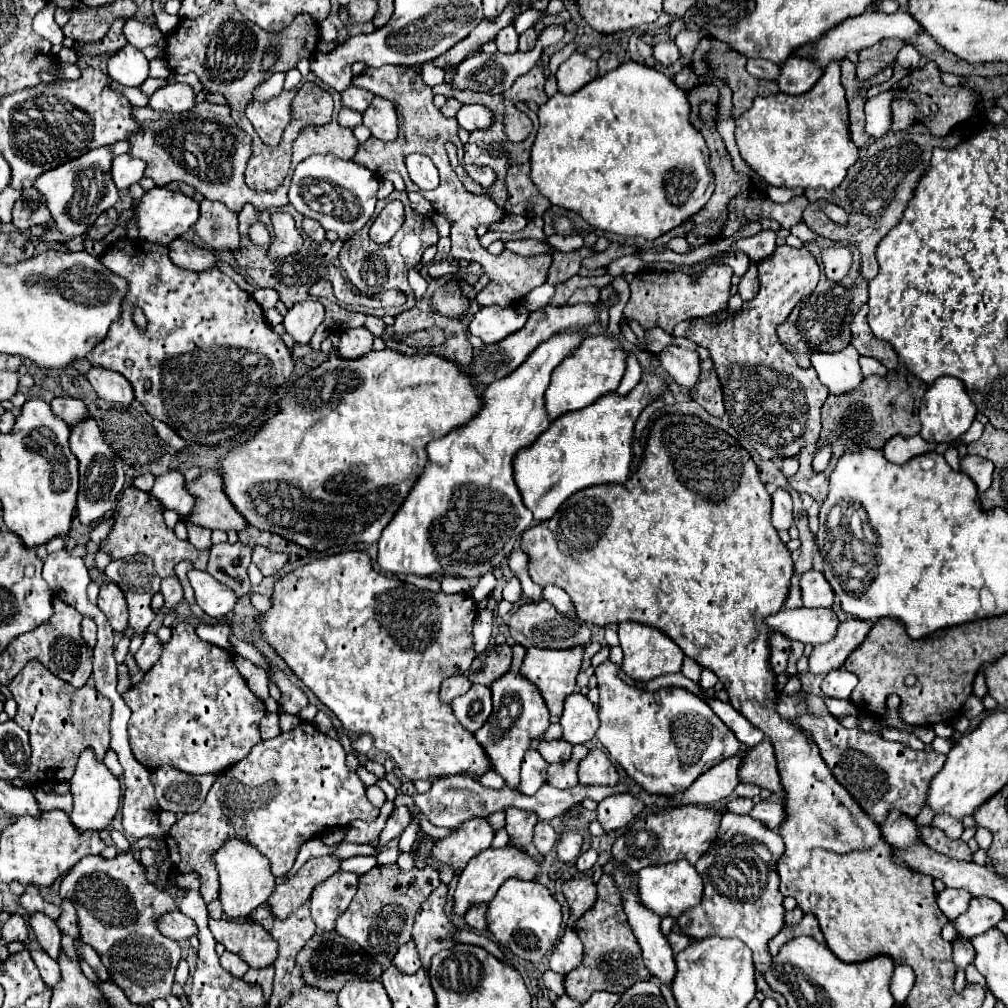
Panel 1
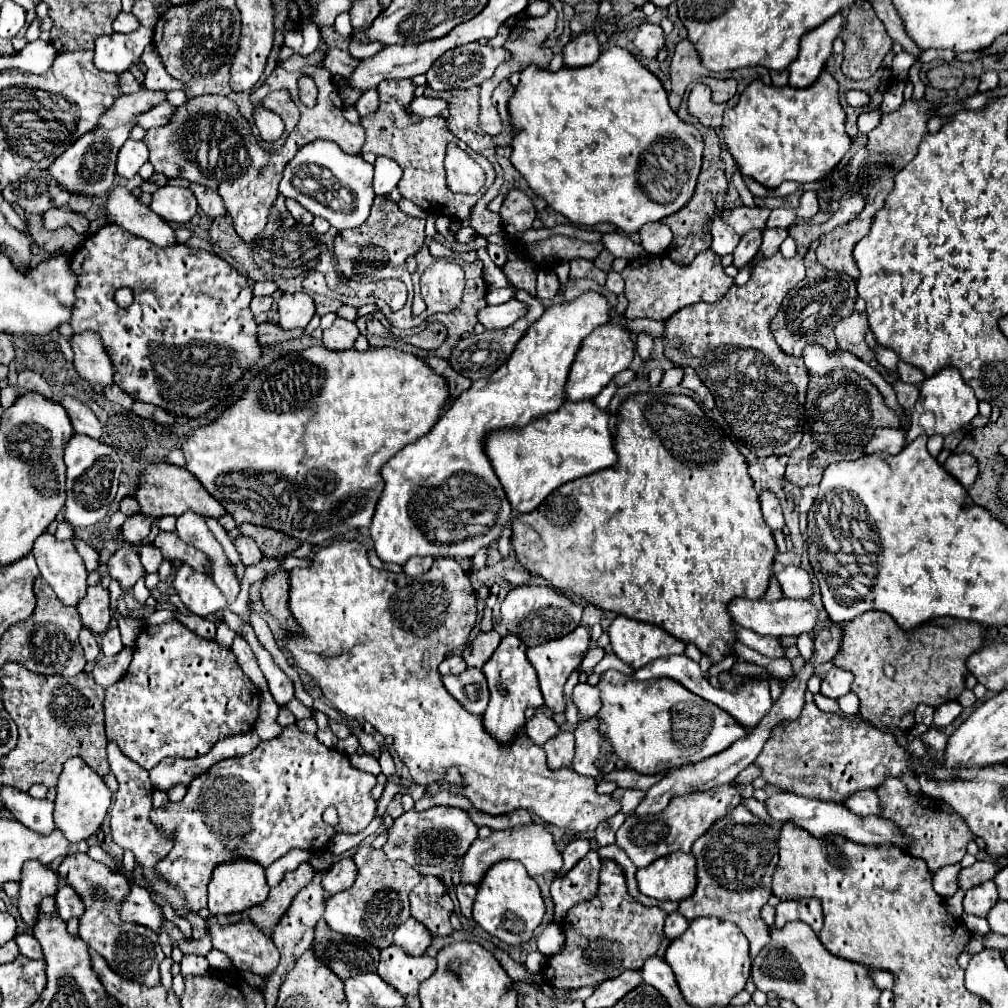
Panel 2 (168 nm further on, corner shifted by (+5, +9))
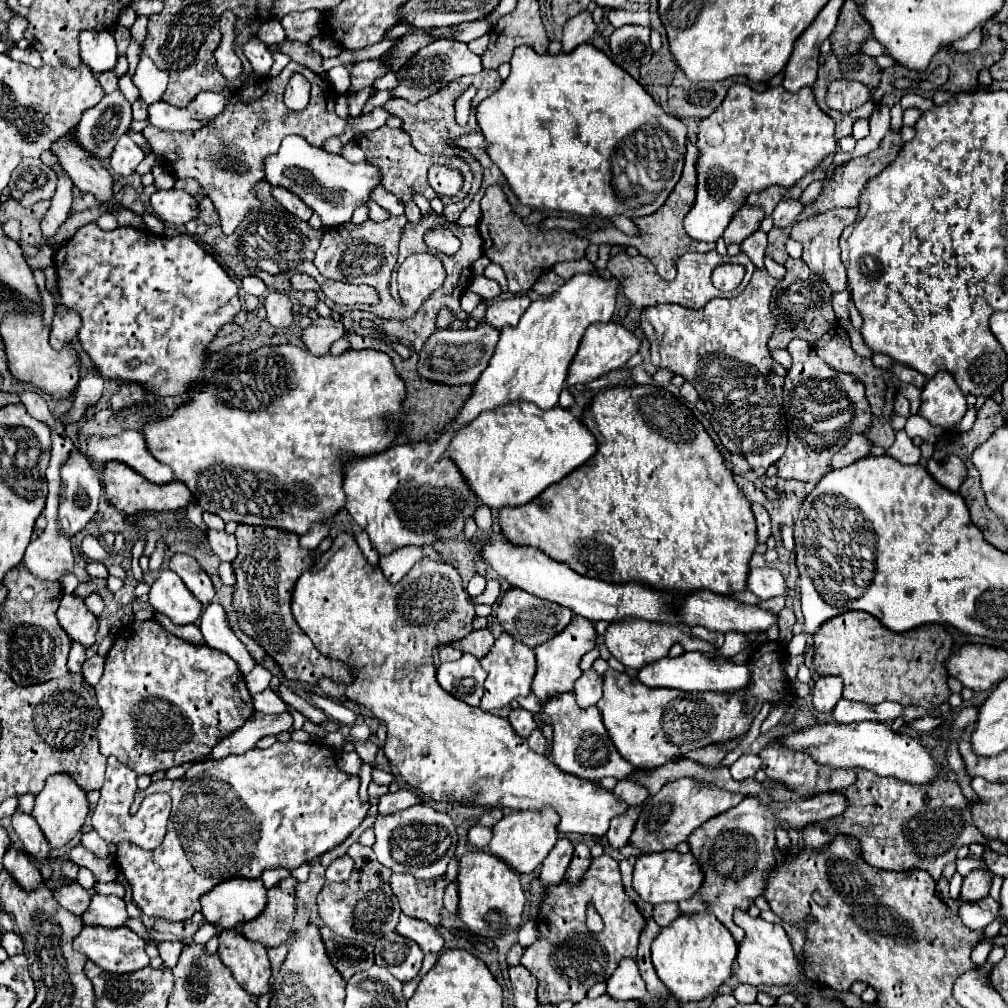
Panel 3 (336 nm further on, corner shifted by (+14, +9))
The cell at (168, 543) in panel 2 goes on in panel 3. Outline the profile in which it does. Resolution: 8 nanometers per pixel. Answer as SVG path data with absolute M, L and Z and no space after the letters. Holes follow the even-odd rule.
M176 553L174 561L170 561L170 569L178 573L178 577L184 581L188 591L202 603L208 605L214 597L214 587L210 577L204 573L204 569L198 565L198 561L190 555Z

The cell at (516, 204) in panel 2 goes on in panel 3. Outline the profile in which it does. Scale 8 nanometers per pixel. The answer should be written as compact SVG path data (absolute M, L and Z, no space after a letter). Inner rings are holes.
M498 185L486 187L486 193L480 199L480 209L482 209L482 219L478 223L478 231L484 241L482 251L492 263L504 269L508 279L508 291L514 295L530 291L532 285L542 275L542 271L552 269L554 263L584 257L584 249L590 245L588 239L578 237L574 231L564 231L564 229L544 231L538 225L524 225L524 221L506 203L506 195Z

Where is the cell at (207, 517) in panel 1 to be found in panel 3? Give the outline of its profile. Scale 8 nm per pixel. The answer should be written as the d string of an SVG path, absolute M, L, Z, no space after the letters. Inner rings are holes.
M108 461L104 465L102 485L108 503L126 515L138 511L176 511L176 509L184 509L184 505L188 505L188 501L192 499L192 493L184 483L174 481L172 485L152 485L150 481L144 481L144 477L140 477L134 469L128 469L128 465L120 461Z

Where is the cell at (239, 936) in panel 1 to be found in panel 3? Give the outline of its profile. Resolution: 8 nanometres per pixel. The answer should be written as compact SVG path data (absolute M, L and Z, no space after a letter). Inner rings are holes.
M234 929L220 933L218 955L222 963L232 971L234 979L242 989L246 989L252 997L260 997L270 993L270 977L272 967L266 955L266 947L246 937L240 937Z

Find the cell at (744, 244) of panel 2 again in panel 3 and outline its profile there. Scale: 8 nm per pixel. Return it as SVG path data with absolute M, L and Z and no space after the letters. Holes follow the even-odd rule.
M742 205L740 211L736 211L736 215L732 217L730 225L724 231L724 241L730 243L742 243L748 235L752 235L754 231L758 231L762 219L764 219L764 209L760 205Z

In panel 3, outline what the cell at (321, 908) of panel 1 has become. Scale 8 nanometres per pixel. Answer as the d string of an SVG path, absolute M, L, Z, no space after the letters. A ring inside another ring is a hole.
M350 855L338 857L326 869L326 881L328 883L342 883L342 881L346 881L350 877L350 873L352 873L352 865L354 865L354 861L350 859Z

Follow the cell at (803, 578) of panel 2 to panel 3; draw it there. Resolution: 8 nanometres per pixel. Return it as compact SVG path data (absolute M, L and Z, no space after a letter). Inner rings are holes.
M754 567L748 573L748 589L758 597L758 599L770 599L786 593L786 581L782 573L774 567Z

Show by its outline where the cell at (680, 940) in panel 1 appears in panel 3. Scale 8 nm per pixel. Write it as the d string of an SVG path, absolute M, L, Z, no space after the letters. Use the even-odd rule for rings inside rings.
M662 903L662 905L654 905L654 911L652 911L652 919L654 919L660 927L670 925L678 915L680 915L678 903Z

